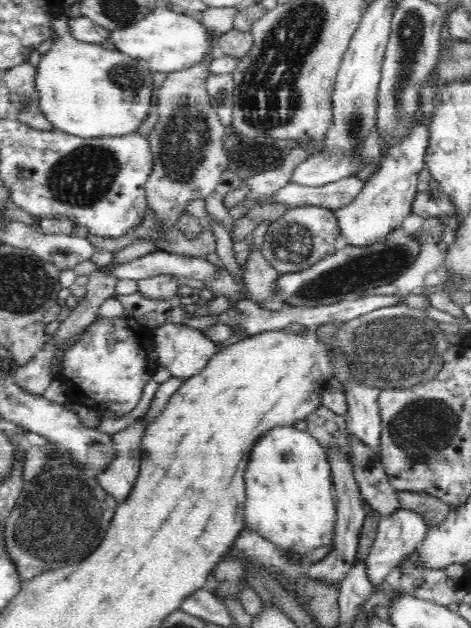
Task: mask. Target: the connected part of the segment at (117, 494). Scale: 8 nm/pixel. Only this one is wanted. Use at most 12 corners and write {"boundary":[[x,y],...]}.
{"boundary":[[145,416],[114,435],[117,458],[95,477],[119,504],[140,469]]}

